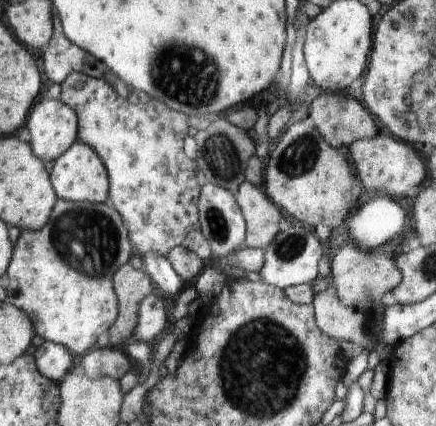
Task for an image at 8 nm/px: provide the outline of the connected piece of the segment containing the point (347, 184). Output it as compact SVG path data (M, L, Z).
M309 119L291 124L281 136L281 140L272 144L269 161L264 170L262 186L265 193L276 206L281 206L281 211L289 212L290 216L294 216L296 220L315 227L318 224L325 224L331 228L339 226L345 220L345 216L351 212L351 208L355 206L355 202L359 200L364 189L349 150L348 146L339 148L329 146Z

